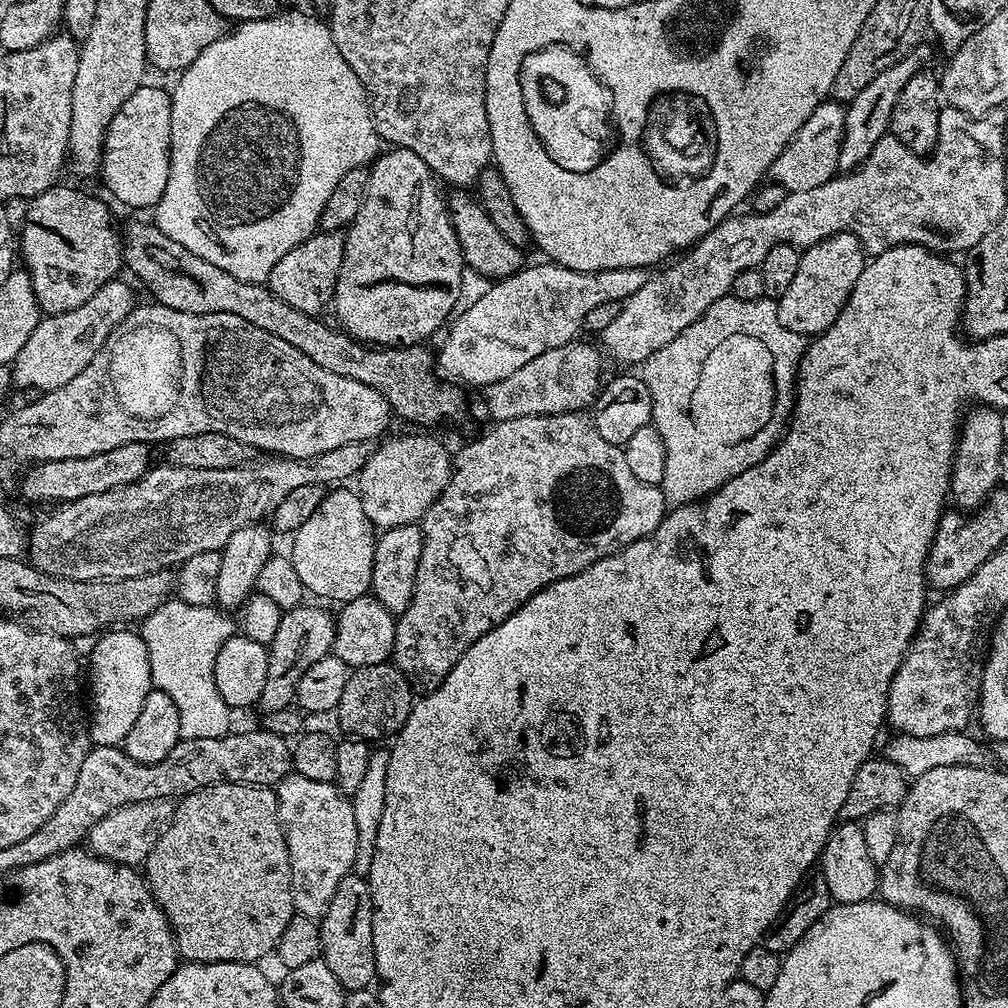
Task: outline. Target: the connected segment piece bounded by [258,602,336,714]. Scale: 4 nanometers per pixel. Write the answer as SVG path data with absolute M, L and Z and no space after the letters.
M305 602L299 608L287 609L278 622L278 630L271 644L267 645L266 686L262 686L259 711L265 714L283 708L291 709L302 674L306 674L306 670L310 670L314 662L330 655L335 637L336 621L333 613L328 613L324 608L315 608L311 602Z

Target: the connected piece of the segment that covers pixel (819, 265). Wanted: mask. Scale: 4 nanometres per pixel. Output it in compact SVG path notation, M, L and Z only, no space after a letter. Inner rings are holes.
M839 232L800 253L798 270L786 294L778 298L776 317L786 330L805 338L815 338L825 332L846 306L866 263L866 253L860 240L849 232Z

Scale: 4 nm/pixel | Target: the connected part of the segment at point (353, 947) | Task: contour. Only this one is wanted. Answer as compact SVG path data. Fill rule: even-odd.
M350 874L338 882L334 898L319 921L322 946L320 955L334 970L334 978L342 982L348 992L369 987L377 979L376 959L374 958L374 922L372 921L372 895L368 881L363 876Z

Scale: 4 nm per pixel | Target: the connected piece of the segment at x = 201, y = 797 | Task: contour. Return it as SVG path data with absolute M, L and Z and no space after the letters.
M211 784L183 797L175 807L167 830L162 834L162 838L158 838L154 850L144 861L142 872L158 902L158 906L166 914L172 932L176 935L177 953L188 962L197 964L213 964L214 962L256 964L267 952L269 955L275 949L276 944L282 938L282 930L286 930L286 926L292 921L296 910L292 897L292 867L284 837L284 826L280 823L280 807L276 801L275 791L262 784Z

